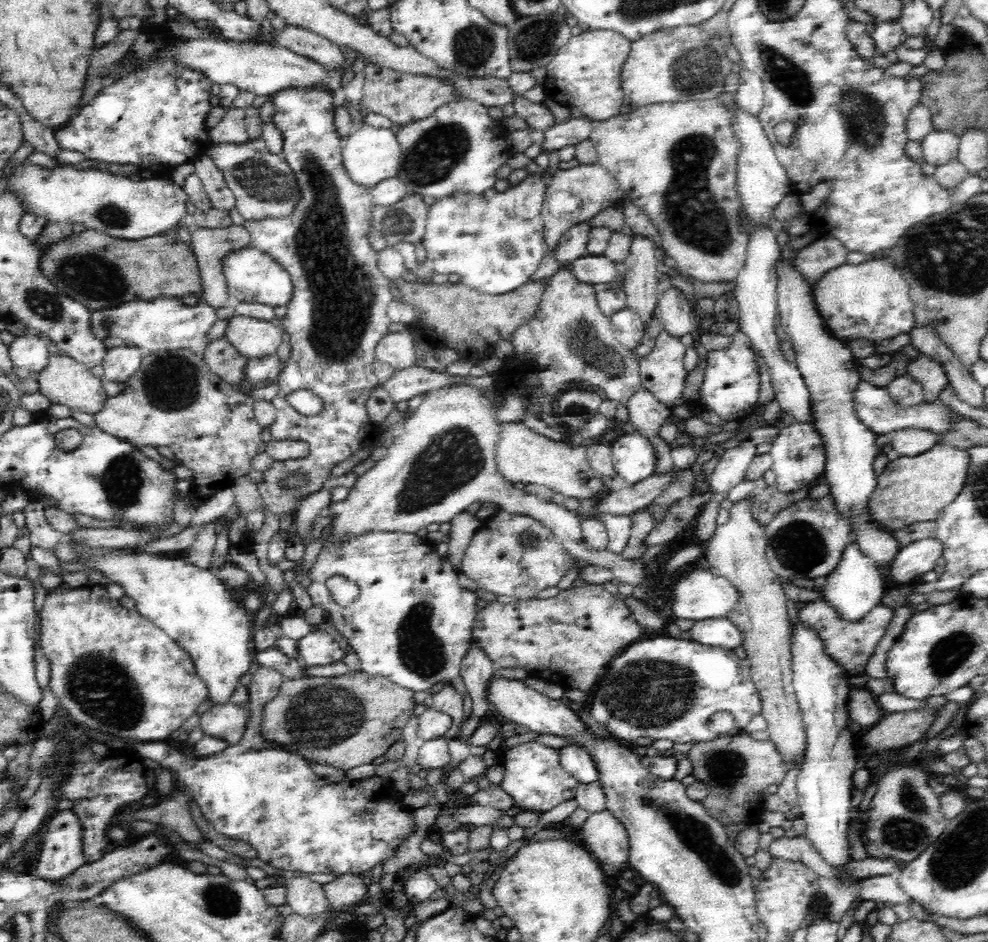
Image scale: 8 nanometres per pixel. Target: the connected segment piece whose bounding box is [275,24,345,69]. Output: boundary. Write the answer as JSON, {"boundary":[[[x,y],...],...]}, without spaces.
{"boundary":[[[288,24],[275,38],[277,38],[278,46],[286,47],[296,54],[324,63],[328,69],[345,67],[344,54],[337,44],[305,28]]]}

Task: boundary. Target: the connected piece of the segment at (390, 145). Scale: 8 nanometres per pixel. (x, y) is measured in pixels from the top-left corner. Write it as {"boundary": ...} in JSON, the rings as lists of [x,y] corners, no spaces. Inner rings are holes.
{"boundary":[[[364,123],[342,142],[341,156],[346,173],[356,185],[373,188],[388,178],[397,177],[401,158],[401,147],[390,128],[373,128]]]}

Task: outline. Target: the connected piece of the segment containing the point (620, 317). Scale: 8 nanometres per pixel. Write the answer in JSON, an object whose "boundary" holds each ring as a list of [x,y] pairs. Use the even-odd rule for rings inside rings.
{"boundary":[[[626,307],[610,317],[611,327],[616,339],[628,350],[641,346],[645,334],[645,324],[638,313]]]}

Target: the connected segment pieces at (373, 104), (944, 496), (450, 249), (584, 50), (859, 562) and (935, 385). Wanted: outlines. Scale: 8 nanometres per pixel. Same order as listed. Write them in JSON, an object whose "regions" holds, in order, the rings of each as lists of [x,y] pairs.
{"regions":[[[[369,62],[365,66],[362,90],[362,110],[365,115],[369,113],[379,114],[390,119],[394,125],[400,125],[400,127],[431,117],[436,110],[445,104],[469,100],[462,91],[458,91],[454,81],[448,77],[392,70],[392,67],[378,66],[373,62]]],[[[937,442],[930,450],[913,457],[899,457],[876,476],[877,484],[867,500],[873,522],[887,532],[896,532],[915,522],[936,520],[945,506],[960,494],[968,474],[970,457],[966,449]]],[[[530,175],[517,186],[510,186],[503,192],[490,188],[483,194],[456,192],[436,199],[429,206],[425,234],[421,238],[426,249],[426,259],[423,263],[416,260],[415,246],[410,242],[391,244],[394,250],[403,256],[404,266],[417,280],[430,280],[438,274],[458,274],[460,282],[468,288],[489,295],[506,294],[526,284],[530,276],[536,272],[540,261],[546,253],[544,247],[544,221],[541,215],[542,203],[547,186],[542,182],[542,175]]],[[[612,30],[572,36],[545,66],[546,97],[552,98],[562,106],[576,107],[593,121],[604,122],[619,116],[622,104],[627,102],[621,88],[621,71],[630,49],[631,41]]],[[[849,533],[850,542],[844,548],[844,554],[824,579],[820,581],[822,587],[821,598],[830,604],[847,622],[860,622],[864,616],[870,613],[877,605],[881,604],[884,594],[888,591],[886,578],[883,571],[880,570],[876,563],[863,553],[855,543],[855,536]]],[[[918,355],[907,369],[907,374],[922,386],[924,401],[936,401],[939,393],[949,385],[940,363],[928,355]]]]}

